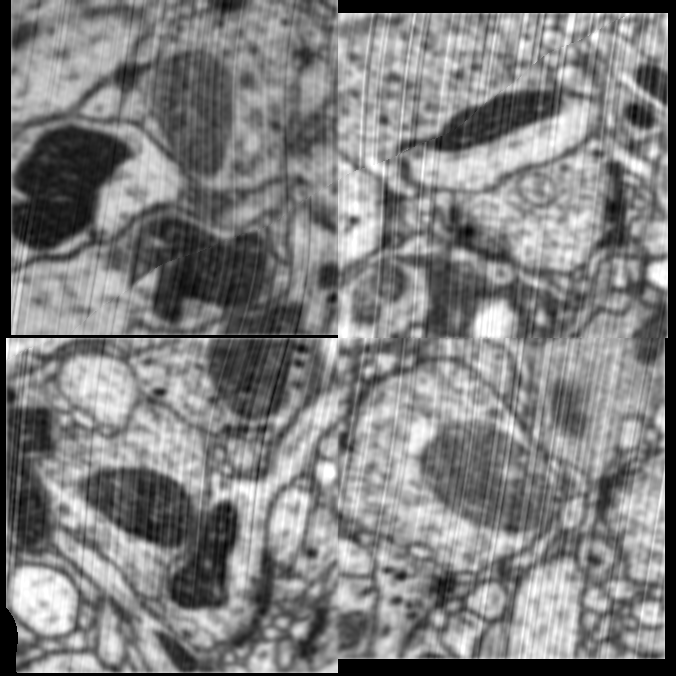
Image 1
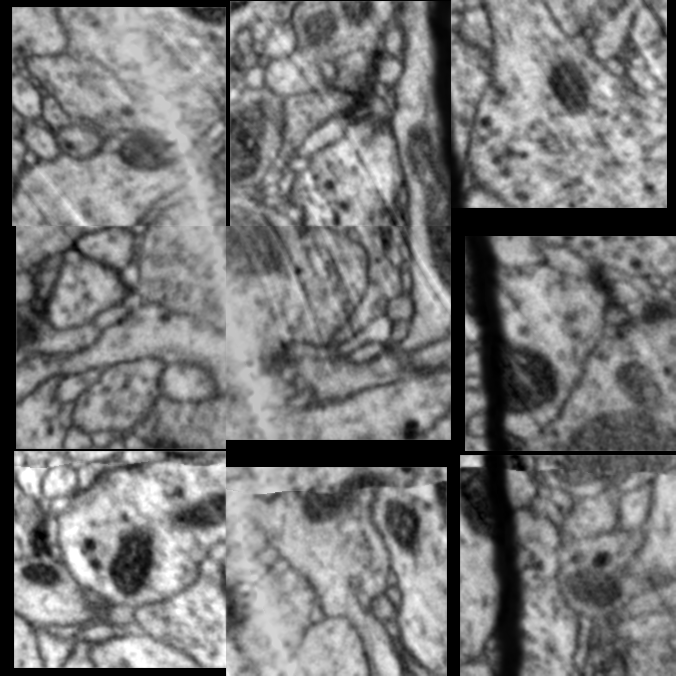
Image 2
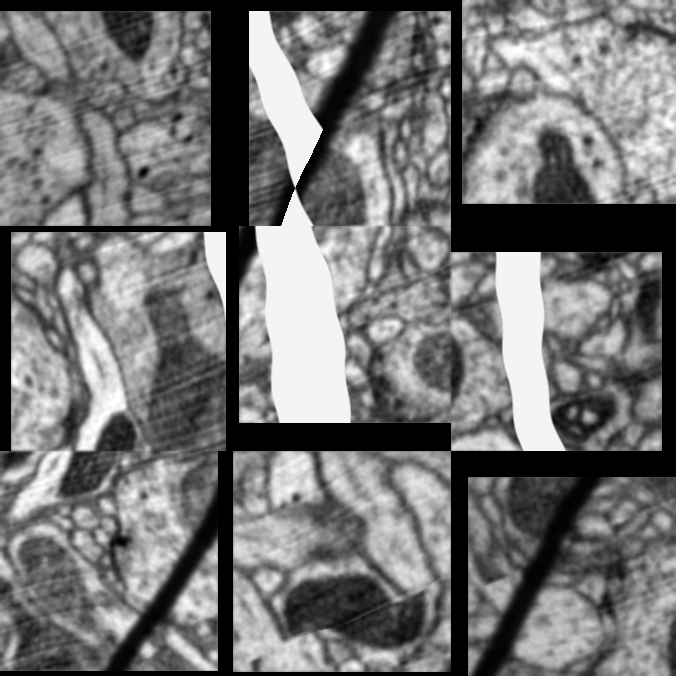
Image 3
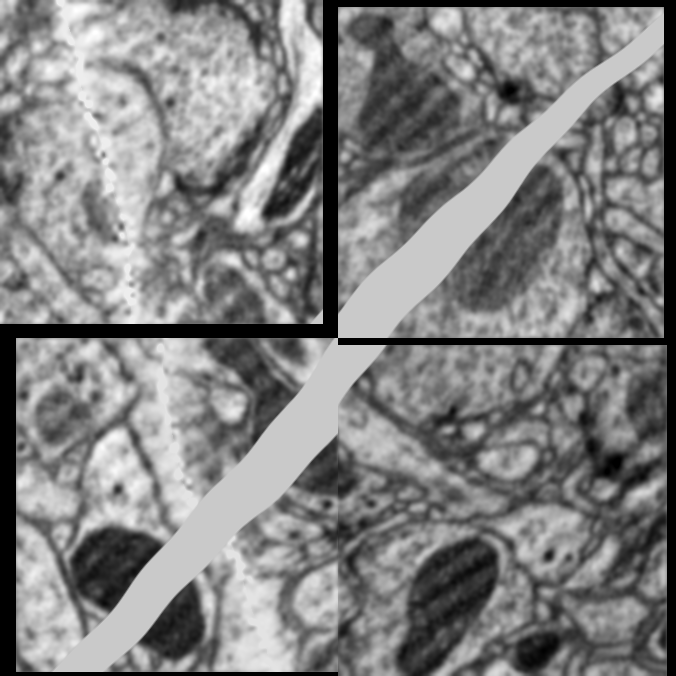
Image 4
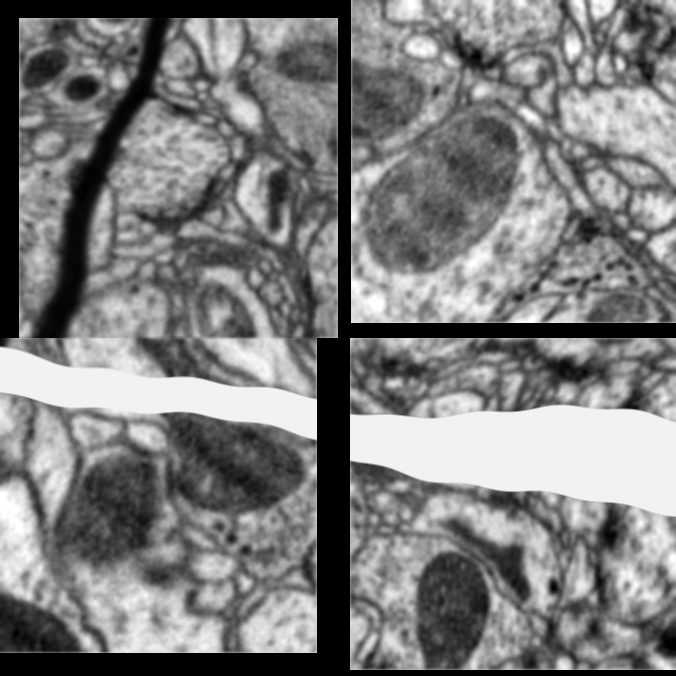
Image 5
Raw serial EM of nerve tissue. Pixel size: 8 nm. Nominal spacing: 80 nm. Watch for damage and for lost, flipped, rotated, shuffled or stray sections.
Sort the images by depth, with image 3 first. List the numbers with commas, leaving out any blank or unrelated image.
3, 4, 5, 1, 2

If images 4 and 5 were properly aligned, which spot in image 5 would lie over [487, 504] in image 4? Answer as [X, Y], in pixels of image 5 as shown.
[454, 513]

